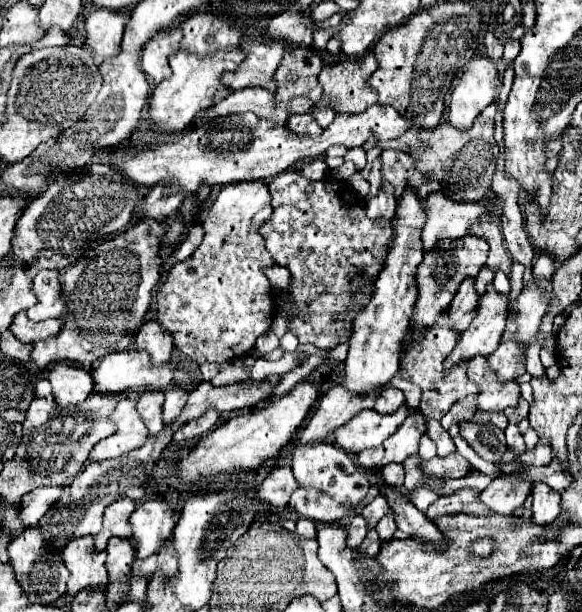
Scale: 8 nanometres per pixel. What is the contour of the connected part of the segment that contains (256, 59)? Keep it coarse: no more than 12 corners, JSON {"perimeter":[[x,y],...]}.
{"perimeter":[[253,41],[235,73],[221,83],[233,91],[265,87],[275,93],[285,41]]}

